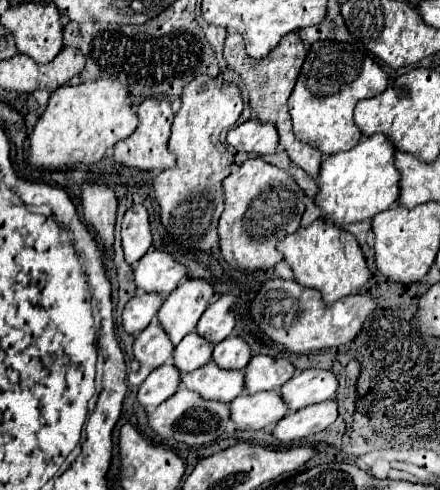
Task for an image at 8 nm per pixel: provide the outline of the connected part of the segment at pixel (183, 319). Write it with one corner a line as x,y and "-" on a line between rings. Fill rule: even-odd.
187,278
173,294
169,294
157,314
159,324
169,334
173,346
181,342
181,338
195,330
201,314
207,308
207,302
213,296
211,284
197,278

